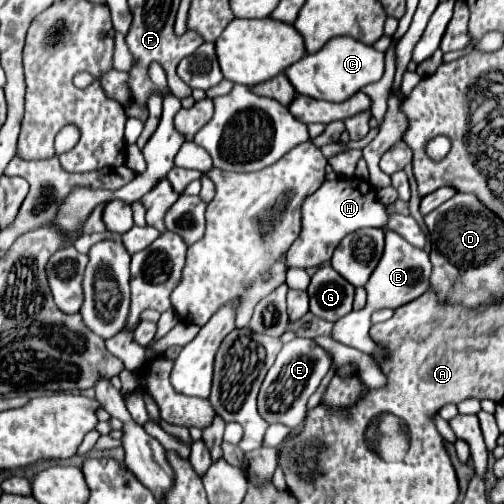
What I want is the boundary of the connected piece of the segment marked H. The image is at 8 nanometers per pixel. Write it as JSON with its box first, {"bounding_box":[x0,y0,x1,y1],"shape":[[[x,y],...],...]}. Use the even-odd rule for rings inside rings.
{"bounding_box":[286,178,388,268],"shape":[[[334,178],[326,180],[312,196],[302,204],[302,232],[298,240],[286,252],[288,268],[314,268],[330,262],[334,248],[340,240],[362,228],[382,228],[388,220],[386,208],[378,202],[374,188],[362,178]]]}

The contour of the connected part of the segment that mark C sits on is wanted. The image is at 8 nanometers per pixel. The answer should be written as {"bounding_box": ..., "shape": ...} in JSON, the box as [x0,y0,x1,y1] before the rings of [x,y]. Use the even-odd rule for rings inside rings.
{"bounding_box":[284,36,384,102],"shape":[[[338,36],[334,40],[328,40],[316,54],[302,56],[302,60],[286,68],[284,74],[298,94],[328,102],[344,102],[356,92],[360,92],[366,84],[378,82],[382,78],[384,52],[378,52],[372,46],[366,46],[350,36]]]}

